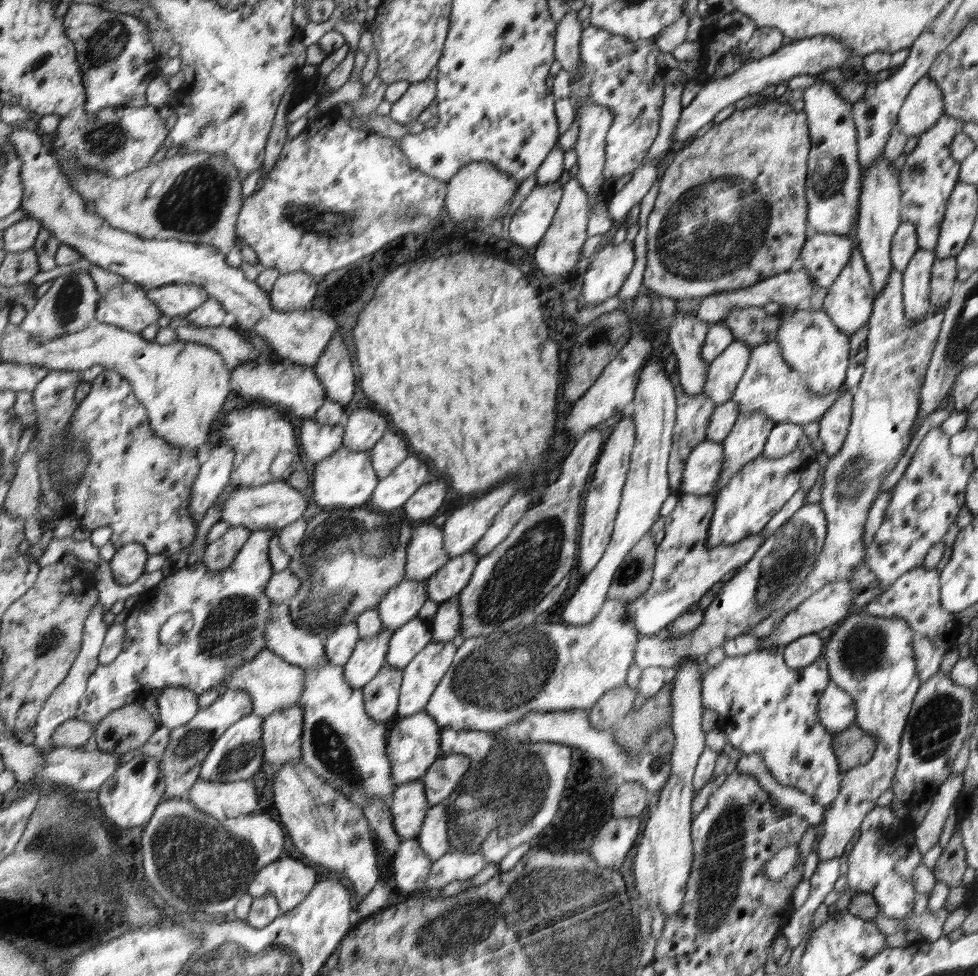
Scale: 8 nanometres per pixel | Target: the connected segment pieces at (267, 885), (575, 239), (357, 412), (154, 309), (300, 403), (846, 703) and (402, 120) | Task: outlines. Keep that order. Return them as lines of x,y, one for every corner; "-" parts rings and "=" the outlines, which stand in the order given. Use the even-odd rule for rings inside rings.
292,858
278,859
264,866
246,891
253,898
272,895
278,899
280,910
285,913
295,909
307,898
316,884
316,872
=
570,178
570,181
563,188
563,198
551,226
545,233
543,241
536,248
535,261
538,268
547,277
560,276
570,272
579,263
580,251
588,239
586,227
589,221
590,195
580,186
579,180
=
351,407
345,415
343,446
351,451
369,451
389,430
388,420
372,407
=
126,280
100,298
100,323
121,326
134,333
144,332
164,315
163,309
151,298
149,291
138,283
=
288,359
276,363
250,361
242,363
233,372
232,389
240,392
240,396
252,400
269,400
271,403
296,406
296,416
314,416
327,401
326,387
315,373
312,366
302,366
=
830,682
819,701
818,717
831,732
848,729
857,718
853,696
835,682
=
425,78
412,83
406,92
394,102
389,118
396,123
408,125
437,98
438,86
434,79

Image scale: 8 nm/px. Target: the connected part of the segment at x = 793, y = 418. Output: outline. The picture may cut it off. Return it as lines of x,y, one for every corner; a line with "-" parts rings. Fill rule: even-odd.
774,340
752,347
751,360
746,372
743,374
742,380
737,385
732,399
739,403
739,413
764,413
776,423
791,422
804,426
809,424
809,422
819,422
825,414
828,414
828,411
832,410
832,404
835,404
839,400
838,392
845,390
845,388
848,389
843,384
834,393
825,395
816,394
814,389
804,380
803,374
786,362
779,343

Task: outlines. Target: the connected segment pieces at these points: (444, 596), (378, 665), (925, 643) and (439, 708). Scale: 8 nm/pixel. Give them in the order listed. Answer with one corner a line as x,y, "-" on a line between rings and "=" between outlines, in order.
476,551
450,558
442,569
437,570
427,582
427,594
433,602
442,604
452,597
458,597
471,579
473,570
478,564
479,556
=
385,628
375,637
357,642
352,656
343,665
343,677
351,687
362,689
387,665
388,646
393,633
390,628
=
919,568
903,574
891,589
864,607
866,615
884,619
904,619
915,632
914,650
918,660
919,678
926,682
940,669
942,657
958,644
962,627
955,621
954,613
943,610
940,602
939,573
936,568
=
608,598
596,619
588,625
519,624
512,630
500,630
488,636
459,641
452,670
447,671
448,678
444,678
444,682
439,682
436,694
432,693
424,711
432,715
442,729
490,733
523,720
529,712
590,709
605,692
625,682
635,660
640,635
628,617
630,602

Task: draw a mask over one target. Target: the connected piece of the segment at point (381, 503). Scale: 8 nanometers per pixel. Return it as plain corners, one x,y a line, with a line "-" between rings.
414,454
404,460
386,478
379,479
376,494
372,494
372,506
382,510
392,510
403,506
406,500
424,485
428,476
426,464
422,464

